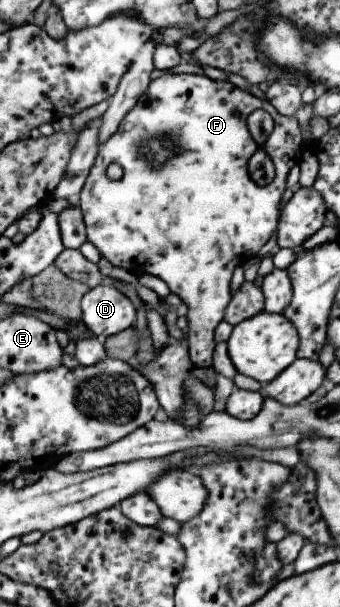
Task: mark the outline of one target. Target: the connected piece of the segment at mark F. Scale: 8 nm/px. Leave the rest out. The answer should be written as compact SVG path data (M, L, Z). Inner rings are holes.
M164 74L156 80L149 82L148 89L140 96L136 105L125 115L120 122L118 131L107 141L99 146L99 152L90 170L88 179L84 184L83 190L78 195L76 202L81 209L85 228L87 231L87 241L91 242L103 258L108 259L110 264L120 267L130 272L130 274L153 275L162 279L170 287L171 293L177 294L182 303L188 307L188 341L189 341L189 358L193 363L193 367L212 367L213 353L215 351L216 337L215 332L220 322L225 320L225 311L231 302L230 284L234 270L242 263L258 257L258 252L272 238L272 234L277 230L278 222L281 216L280 204L282 204L282 196L286 191L287 176L296 165L301 164L305 144L302 134L295 116L281 116L276 110L272 110L272 119L274 119L274 131L270 140L265 145L266 154L277 168L276 177L268 186L258 186L253 182L249 174L249 160L252 155L259 149L257 143L253 140L248 130L248 116L258 109L262 109L265 100L260 100L248 91L226 81L214 81L206 76L190 75L190 74ZM110 164L118 164L122 169L122 178L120 180L110 180L107 170Z

